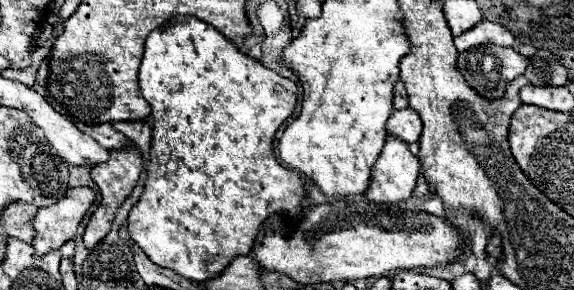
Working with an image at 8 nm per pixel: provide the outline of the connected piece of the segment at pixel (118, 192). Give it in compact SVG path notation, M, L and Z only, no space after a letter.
M132 146L132 148L122 148L122 150L112 150L110 152L110 160L108 164L98 164L98 168L92 168L90 170L90 176L92 180L96 182L96 186L100 188L100 194L102 194L102 202L100 206L96 208L96 212L92 214L88 226L86 226L86 232L82 236L84 240L84 246L88 250L92 250L98 242L102 242L102 238L110 232L112 228L112 220L116 216L116 210L122 206L122 202L132 194L136 182L138 182L138 176L142 172L142 158L138 154L138 148Z

